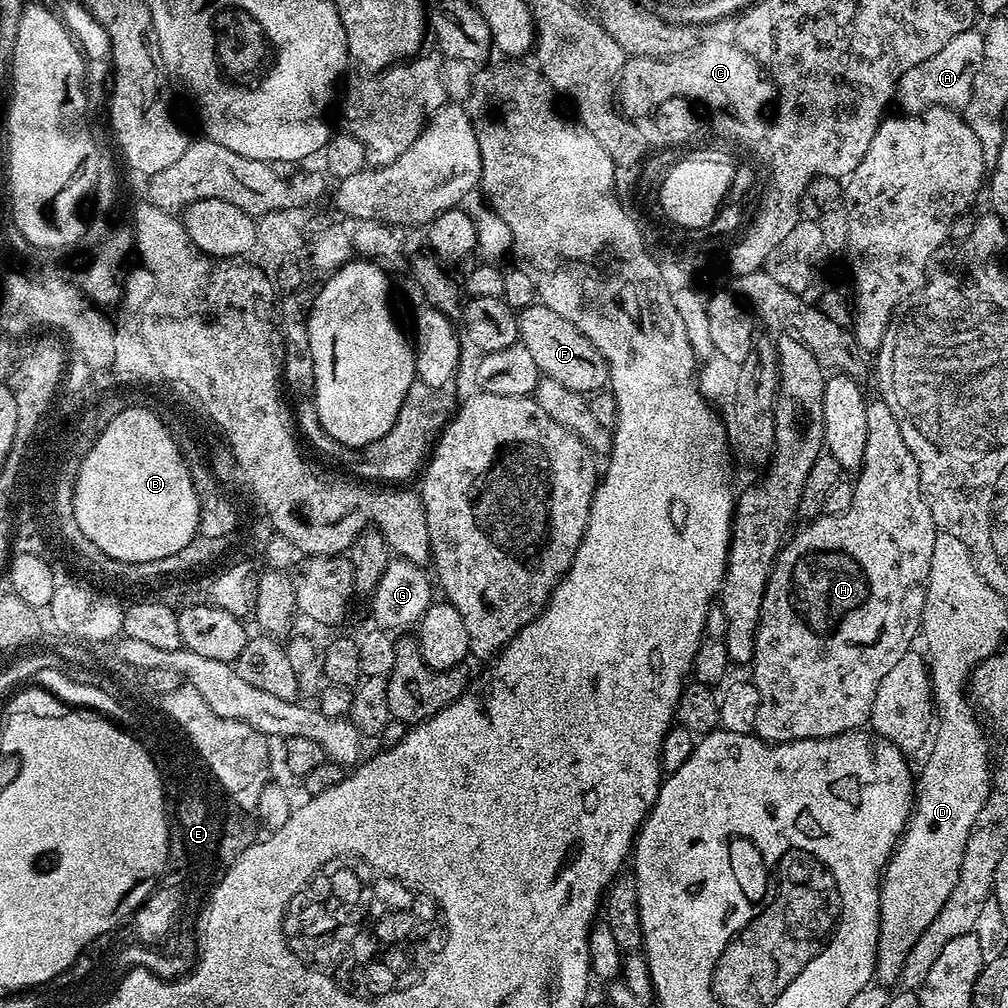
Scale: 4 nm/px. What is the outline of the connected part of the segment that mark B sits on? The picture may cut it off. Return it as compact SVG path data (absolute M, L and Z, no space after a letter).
M137 406L122 407L123 416L112 423L112 428L100 428L96 443L96 452L91 452L88 461L82 462L82 472L76 476L76 487L73 490L73 516L76 526L81 528L82 534L93 543L96 550L102 551L111 559L121 560L126 563L148 563L155 559L165 558L174 551L182 549L185 538L192 540L200 530L200 507L198 494L194 490L194 482L188 473L188 464L178 446L170 446L172 436L166 426L160 421L159 415L153 409Z

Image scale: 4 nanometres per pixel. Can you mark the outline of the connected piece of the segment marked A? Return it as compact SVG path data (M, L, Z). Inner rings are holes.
M980 30L963 32L958 38L950 38L946 46L934 58L926 58L926 62L918 62L900 76L894 97L895 103L901 104L903 111L908 114L924 112L939 104L944 108L955 108L957 110L967 109L972 97L972 83L976 77L977 70L984 61L984 33Z

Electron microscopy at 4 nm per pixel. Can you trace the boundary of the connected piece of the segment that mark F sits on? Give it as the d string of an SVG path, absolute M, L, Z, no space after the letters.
M537 302L519 309L518 323L519 343L530 350L534 364L544 376L554 378L554 382L562 382L562 386L570 386L570 390L585 394L601 391L607 385L608 365L584 335L573 324L566 322L566 318L562 318L562 314L554 314L554 310Z

